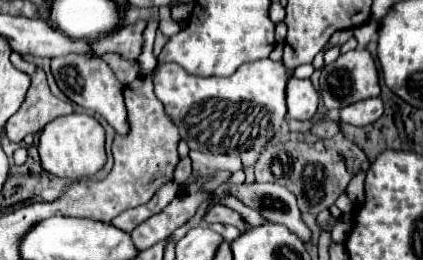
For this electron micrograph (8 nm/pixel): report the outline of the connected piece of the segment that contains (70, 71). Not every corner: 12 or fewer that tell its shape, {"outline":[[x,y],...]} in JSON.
{"outline":[[59,56],[51,72],[75,104],[129,132],[123,84],[99,58]]}

